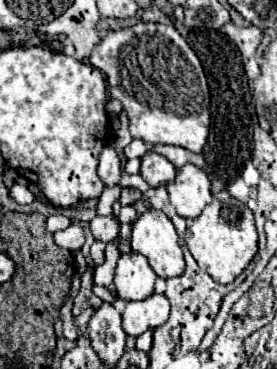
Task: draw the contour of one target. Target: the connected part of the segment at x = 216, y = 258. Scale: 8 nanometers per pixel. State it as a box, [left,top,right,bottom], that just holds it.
[185,200,257,284]

